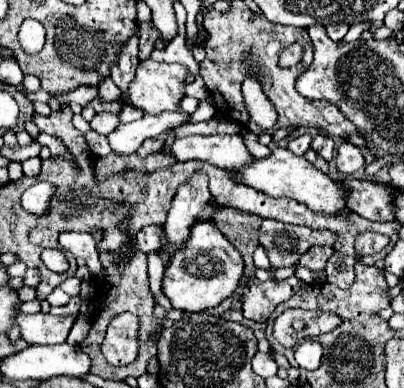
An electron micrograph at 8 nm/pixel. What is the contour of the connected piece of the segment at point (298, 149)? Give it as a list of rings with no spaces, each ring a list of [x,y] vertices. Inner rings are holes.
[[[303,134],[303,136],[297,136],[297,138],[291,138],[289,140],[289,150],[297,156],[303,156],[307,150],[309,150],[309,142],[311,142],[311,136],[309,134]]]

